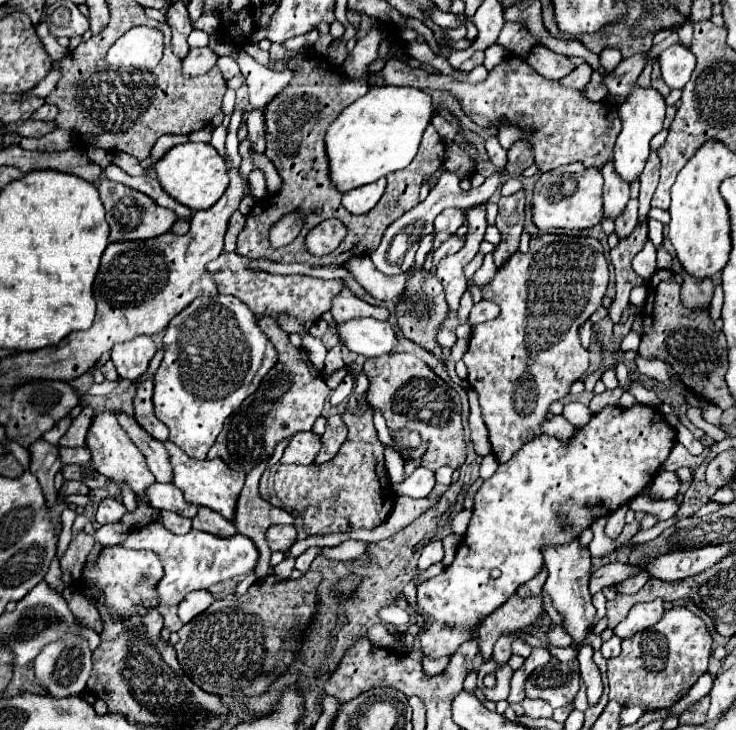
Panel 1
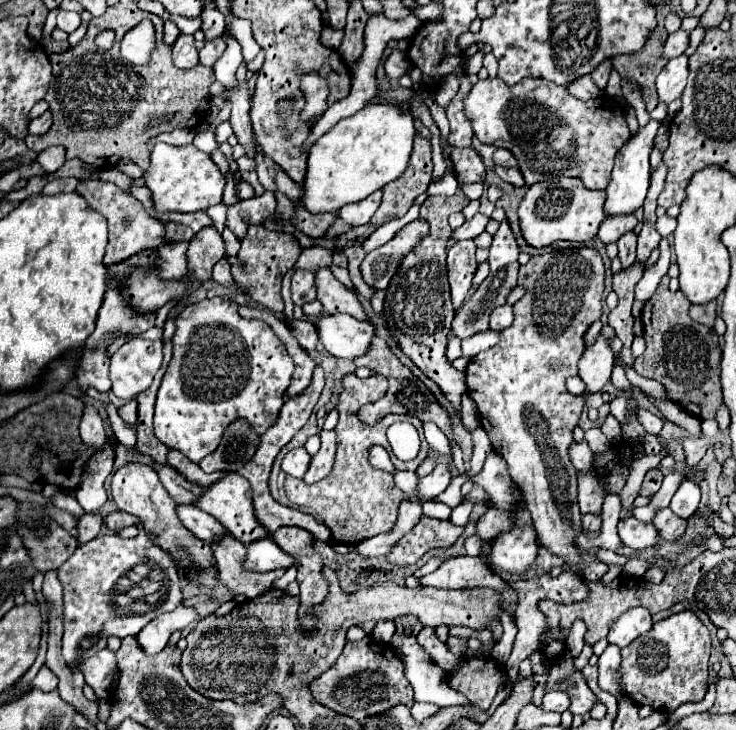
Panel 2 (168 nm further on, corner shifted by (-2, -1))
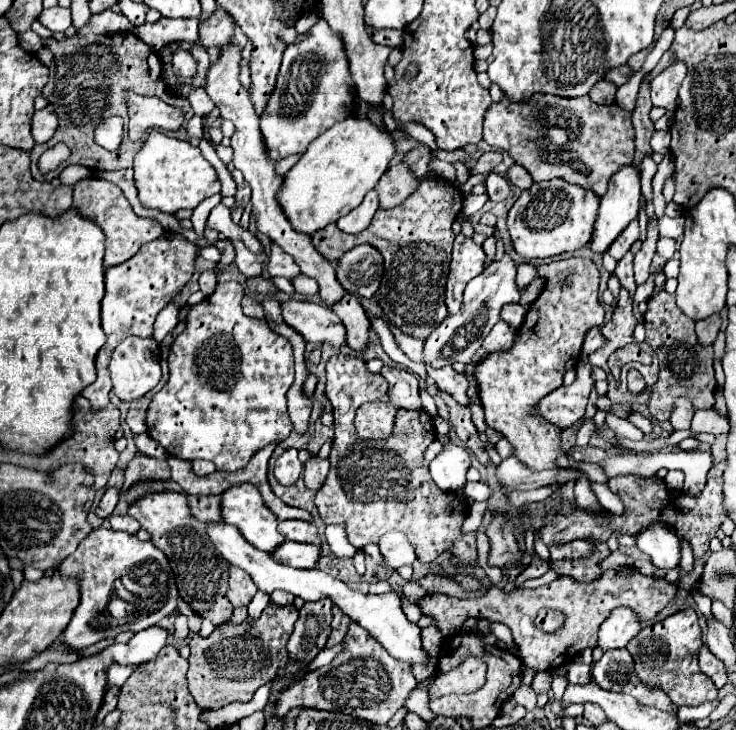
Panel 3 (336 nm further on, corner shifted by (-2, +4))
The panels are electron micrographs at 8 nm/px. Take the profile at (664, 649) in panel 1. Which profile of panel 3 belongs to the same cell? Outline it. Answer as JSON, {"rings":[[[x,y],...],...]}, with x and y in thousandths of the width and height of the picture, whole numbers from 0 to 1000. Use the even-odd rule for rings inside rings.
{"rings":[[[931,834],[871,862],[868,870],[855,878],[852,892],[863,905],[865,927],[876,933],[876,938],[885,938],[885,944],[898,944],[917,966],[952,966],[955,960],[974,958],[974,941],[950,916],[947,895],[952,884],[955,875],[947,840],[942,834]]]}

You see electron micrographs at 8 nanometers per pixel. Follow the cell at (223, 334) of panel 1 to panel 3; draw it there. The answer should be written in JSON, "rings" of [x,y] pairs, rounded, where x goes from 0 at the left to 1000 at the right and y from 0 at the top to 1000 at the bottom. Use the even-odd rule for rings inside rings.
{"rings":[[[311,385],[311,388],[298,388],[292,401],[279,407],[273,415],[268,418],[251,418],[254,423],[254,448],[251,453],[238,464],[238,470],[232,473],[232,481],[230,481],[230,522],[224,525],[224,530],[208,541],[208,549],[202,555],[202,563],[200,563],[200,585],[202,585],[202,596],[219,607],[232,623],[238,626],[246,626],[246,629],[254,629],[254,632],[262,632],[262,629],[284,629],[295,637],[295,642],[300,645],[322,645],[327,640],[336,637],[336,632],[341,629],[341,623],[346,618],[352,618],[355,612],[360,612],[363,607],[368,604],[385,604],[393,599],[393,593],[398,590],[398,582],[393,577],[393,568],[390,568],[390,536],[393,530],[398,527],[401,522],[401,508],[398,508],[398,478],[393,473],[393,467],[374,456],[371,451],[365,451],[363,440],[360,437],[344,437],[344,434],[336,434],[333,429],[327,429],[327,407],[333,404],[330,399],[330,390],[322,388],[322,385]]]}

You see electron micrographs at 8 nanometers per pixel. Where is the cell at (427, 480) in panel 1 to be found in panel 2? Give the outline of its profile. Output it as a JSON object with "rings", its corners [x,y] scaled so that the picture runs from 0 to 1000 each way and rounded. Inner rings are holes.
{"rings":[[[602,633],[602,636],[594,636],[586,649],[572,655],[569,671],[575,679],[591,682],[610,666],[610,660],[613,660],[613,638],[607,633]]]}

